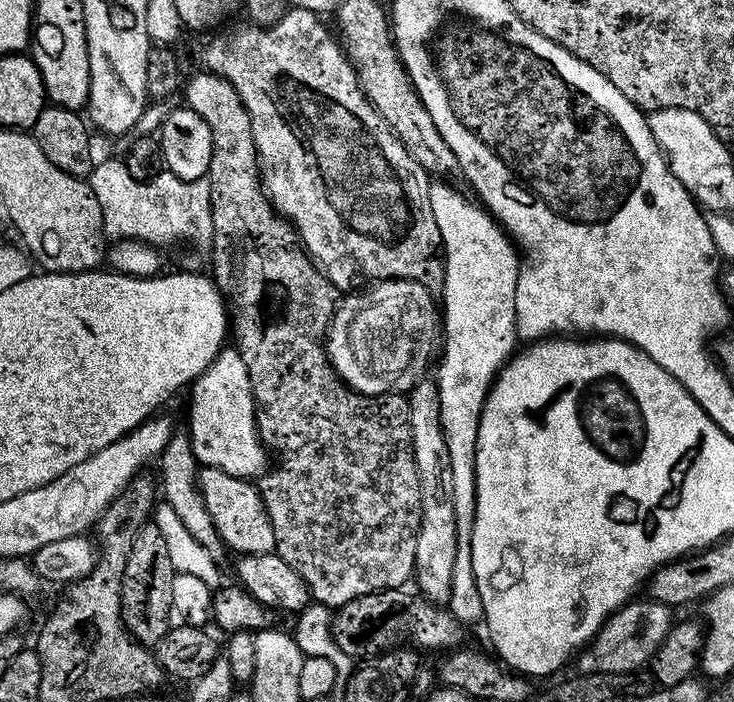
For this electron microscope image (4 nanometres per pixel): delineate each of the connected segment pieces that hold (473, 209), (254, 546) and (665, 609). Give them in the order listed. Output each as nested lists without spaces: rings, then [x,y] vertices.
[[[444,178],[433,179],[430,183],[430,210],[434,210],[434,222],[438,222],[444,257],[442,351],[434,379],[438,386],[442,430],[446,446],[450,446],[450,467],[454,473],[454,523],[458,526],[454,575],[450,578],[450,598],[446,607],[455,620],[471,626],[479,625],[484,619],[482,594],[478,594],[478,578],[474,578],[472,549],[478,426],[492,382],[518,344],[514,286],[518,282],[522,260],[499,223],[475,199],[467,200],[448,183],[452,182]]]
[[[201,467],[198,472],[200,493],[210,510],[210,518],[220,535],[225,549],[236,551],[240,556],[266,554],[276,551],[274,526],[266,514],[266,506],[260,497],[259,487],[251,479],[234,474],[226,474],[217,468]]]
[[[633,598],[619,608],[604,625],[598,630],[595,640],[591,645],[575,657],[574,664],[577,664],[581,673],[609,672],[615,676],[625,674],[636,674],[640,667],[647,665],[652,656],[662,646],[666,634],[674,626],[673,609],[667,604],[659,604],[651,598]]]

